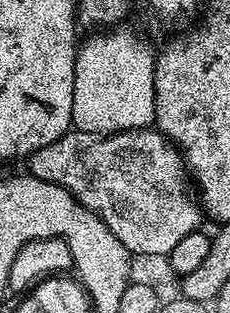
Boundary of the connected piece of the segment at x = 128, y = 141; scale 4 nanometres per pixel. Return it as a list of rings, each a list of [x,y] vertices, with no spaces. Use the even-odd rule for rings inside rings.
[[[70,128],[59,140],[31,152],[27,159],[28,173],[39,180],[47,180],[59,184],[83,208],[95,212],[111,232],[115,232],[115,240],[129,250],[130,255],[161,254],[168,256],[171,248],[183,240],[183,236],[191,236],[191,232],[202,229],[203,211],[185,187],[187,174],[183,169],[183,159],[176,146],[156,128],[119,131],[113,134],[88,134]]]

